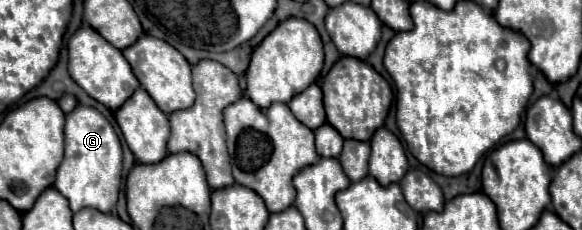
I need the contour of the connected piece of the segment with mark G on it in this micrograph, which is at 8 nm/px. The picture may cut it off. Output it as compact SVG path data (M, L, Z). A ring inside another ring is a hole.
M77 105L65 123L65 157L57 169L55 189L67 197L69 207L77 213L83 207L93 207L101 213L111 213L117 203L121 185L121 143L111 123L93 107Z

